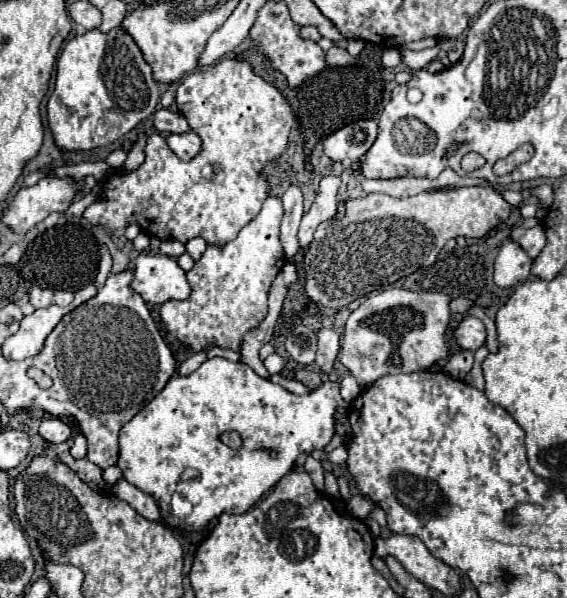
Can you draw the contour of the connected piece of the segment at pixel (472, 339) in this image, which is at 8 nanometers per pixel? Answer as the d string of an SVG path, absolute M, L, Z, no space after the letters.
M465 316L459 320L459 326L455 330L455 340L461 348L465 350L477 350L483 342L485 342L487 334L485 334L485 326L479 318L473 316Z

